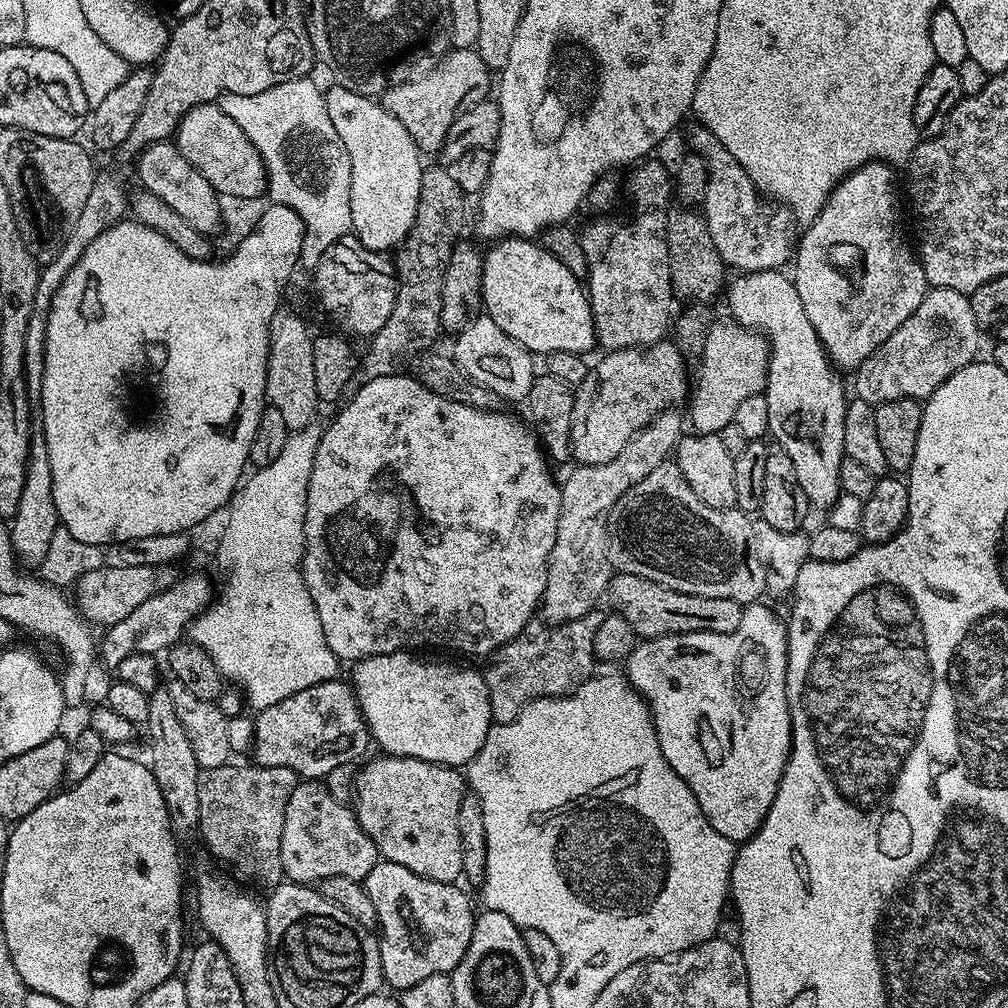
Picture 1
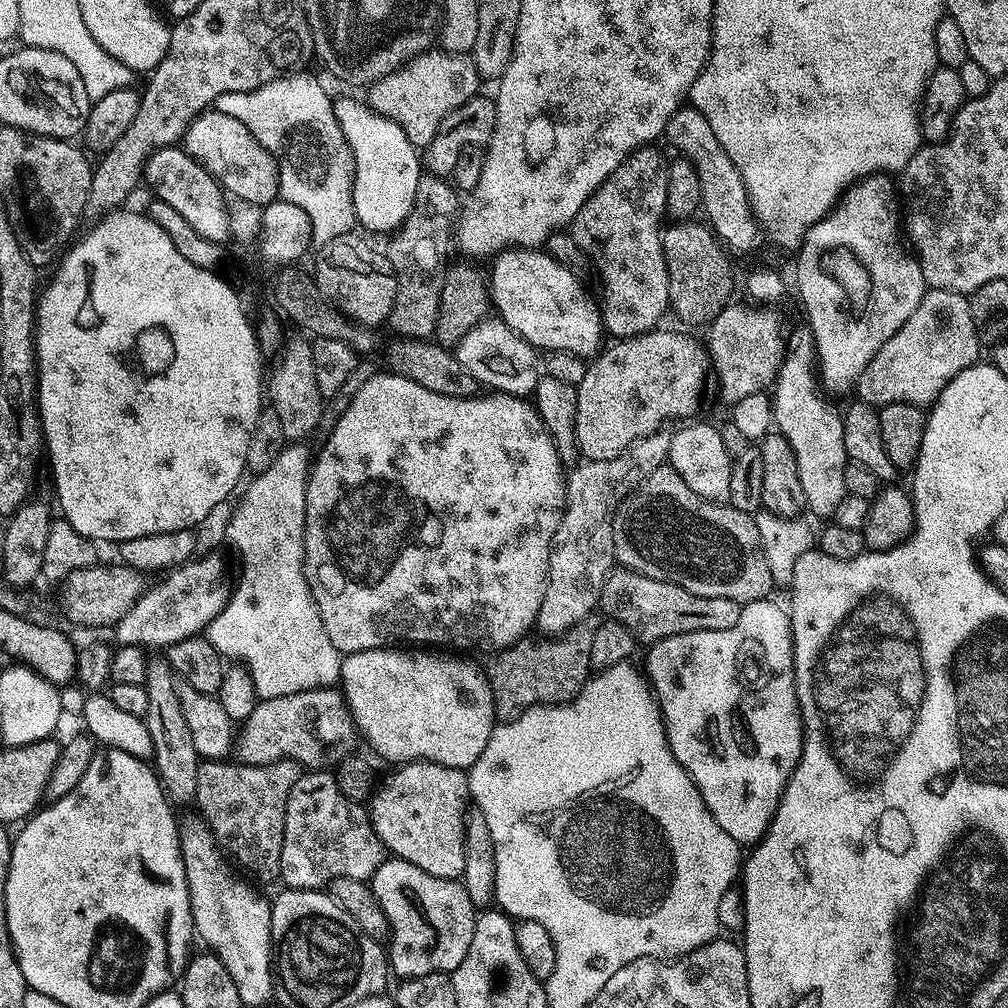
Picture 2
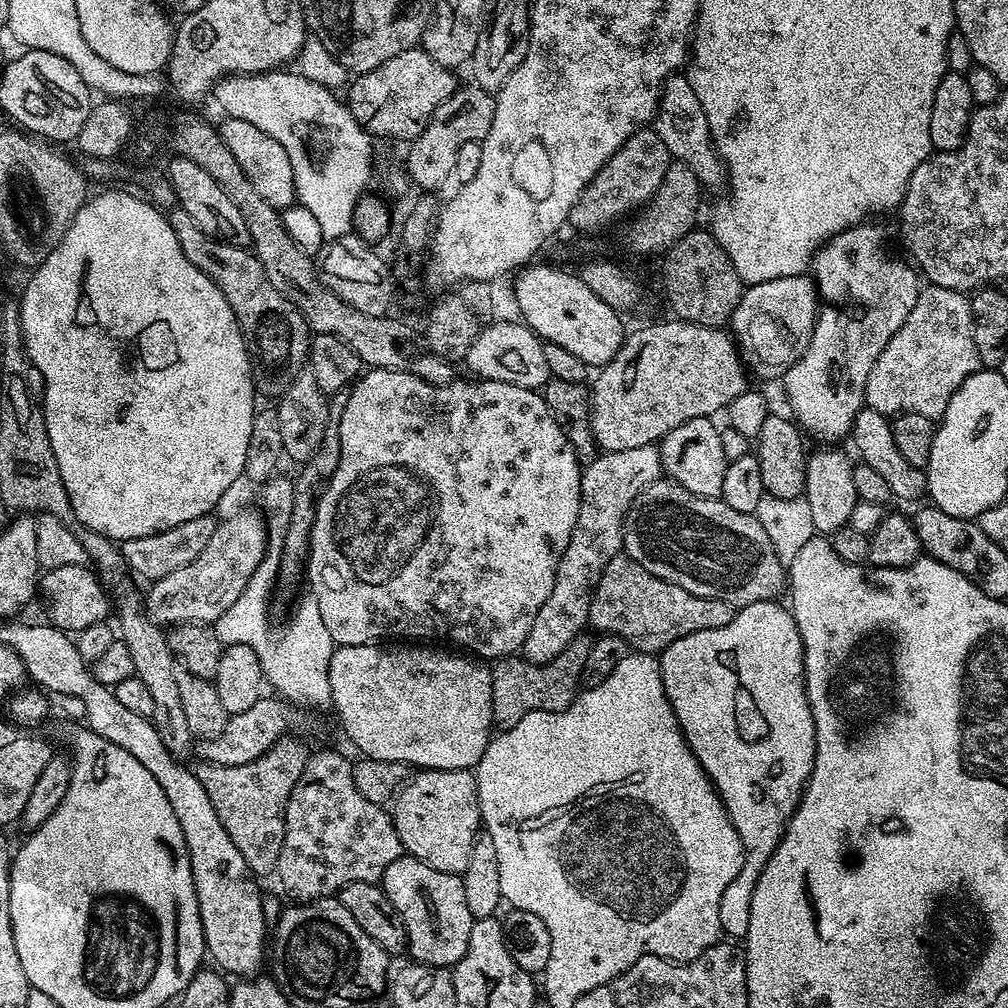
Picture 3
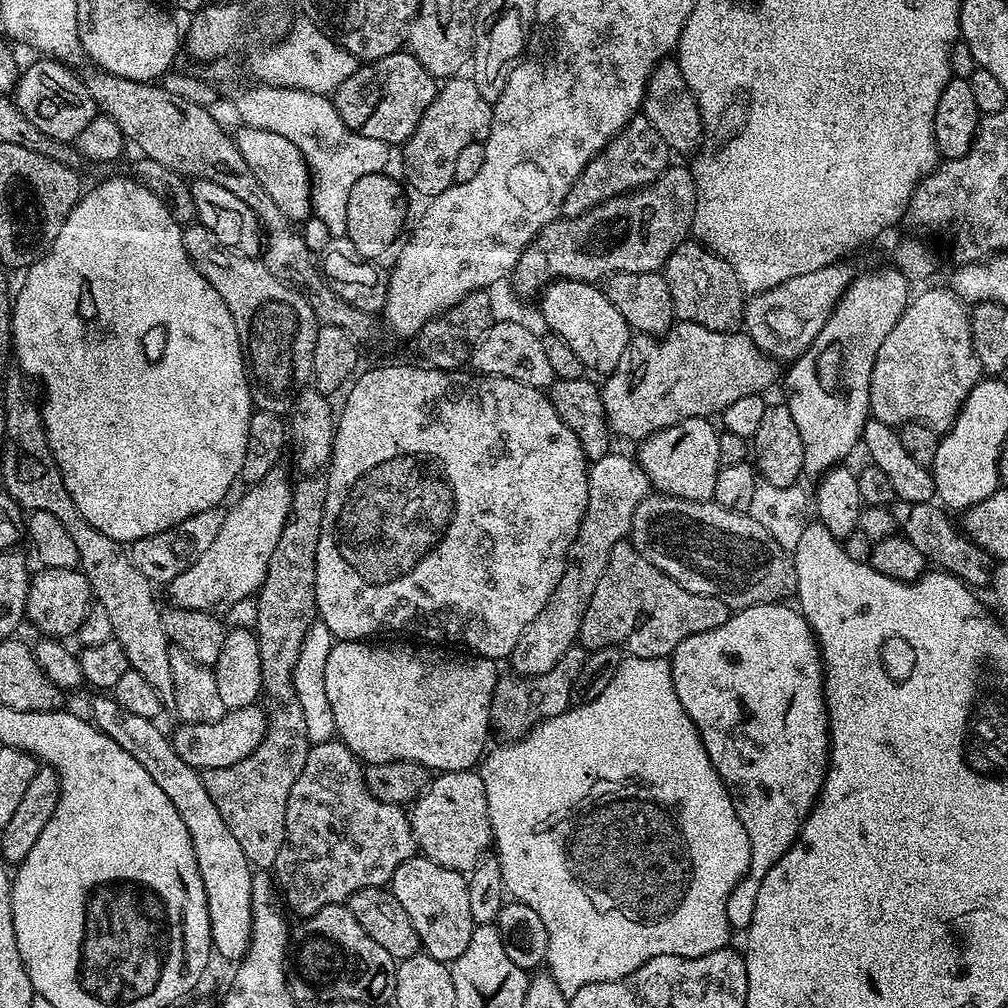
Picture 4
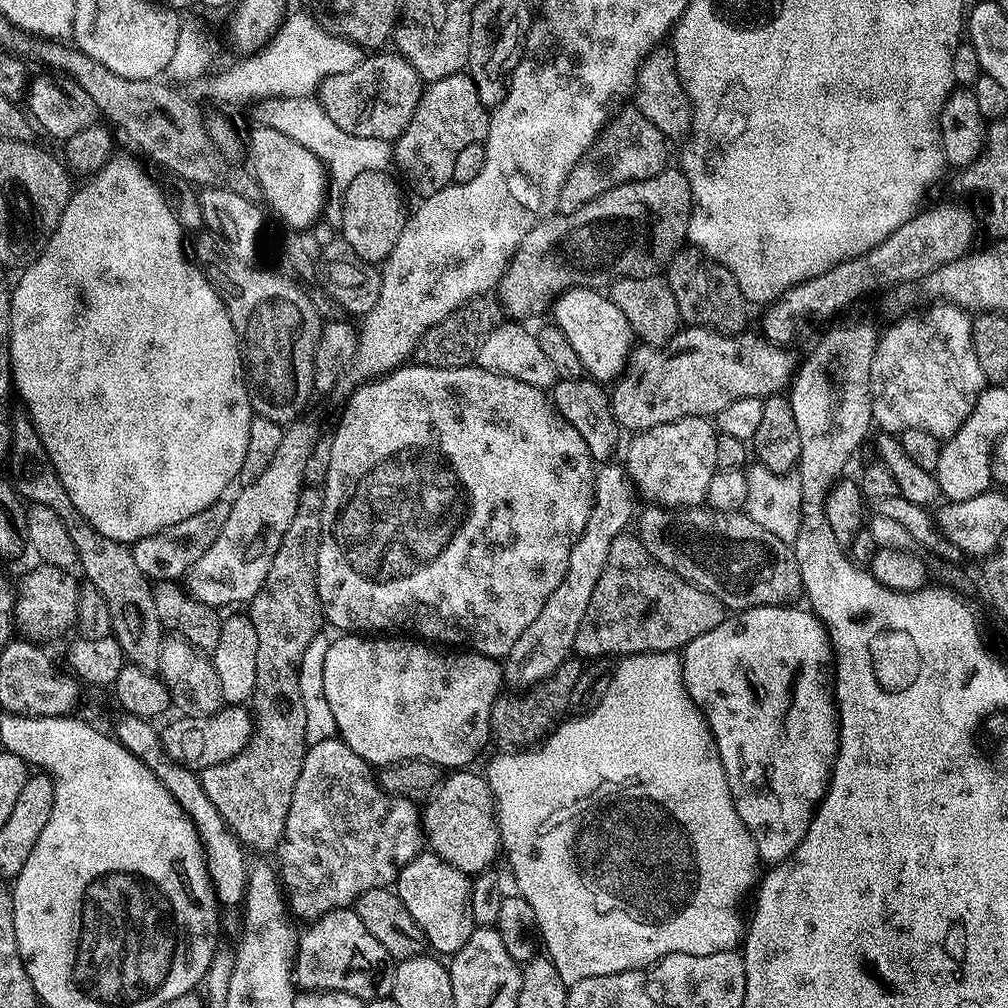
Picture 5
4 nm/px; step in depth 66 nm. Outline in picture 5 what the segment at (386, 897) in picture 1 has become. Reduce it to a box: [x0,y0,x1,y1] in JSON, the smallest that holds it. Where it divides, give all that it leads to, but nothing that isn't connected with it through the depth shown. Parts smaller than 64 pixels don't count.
[394,850,473,954]

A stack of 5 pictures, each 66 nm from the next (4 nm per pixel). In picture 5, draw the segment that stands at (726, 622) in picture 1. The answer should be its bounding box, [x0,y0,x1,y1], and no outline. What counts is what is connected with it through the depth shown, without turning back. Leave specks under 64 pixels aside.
[575,534,726,661]

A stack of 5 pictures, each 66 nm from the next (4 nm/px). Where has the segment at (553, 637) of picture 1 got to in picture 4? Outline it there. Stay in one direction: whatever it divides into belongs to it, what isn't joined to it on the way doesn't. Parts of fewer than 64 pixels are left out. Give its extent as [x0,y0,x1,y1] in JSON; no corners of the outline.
[491,646,585,742]

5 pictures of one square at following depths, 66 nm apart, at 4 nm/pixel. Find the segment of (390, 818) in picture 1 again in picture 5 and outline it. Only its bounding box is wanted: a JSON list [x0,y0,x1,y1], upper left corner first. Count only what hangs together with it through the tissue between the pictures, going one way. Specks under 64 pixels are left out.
[422,770,502,874]

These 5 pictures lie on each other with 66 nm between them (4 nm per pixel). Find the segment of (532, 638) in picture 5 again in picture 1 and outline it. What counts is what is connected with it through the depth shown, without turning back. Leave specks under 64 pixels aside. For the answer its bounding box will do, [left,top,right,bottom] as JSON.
[542,410,686,624]

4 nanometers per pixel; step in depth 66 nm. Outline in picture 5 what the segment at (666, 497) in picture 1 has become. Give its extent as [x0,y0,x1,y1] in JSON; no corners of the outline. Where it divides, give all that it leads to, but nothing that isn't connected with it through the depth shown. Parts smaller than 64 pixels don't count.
[638,506,804,609]

